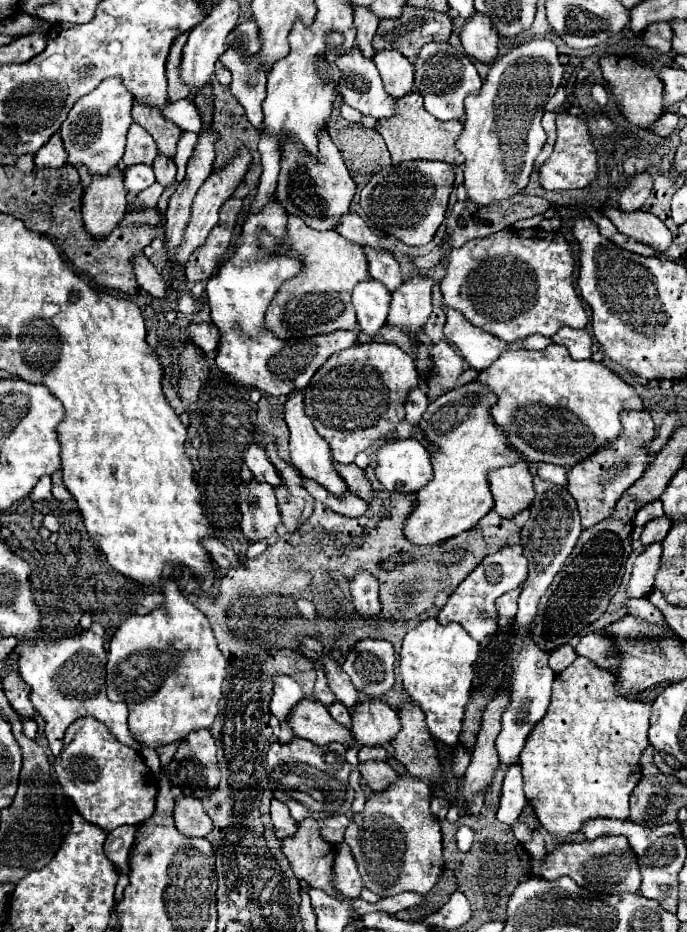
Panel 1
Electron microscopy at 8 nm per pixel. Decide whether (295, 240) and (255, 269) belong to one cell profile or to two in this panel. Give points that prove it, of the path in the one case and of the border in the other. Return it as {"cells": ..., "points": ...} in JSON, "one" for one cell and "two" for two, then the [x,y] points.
{"cells":"two","points":[[259,243],[260,249],[257,251],[259,259],[276,254],[291,254],[294,258],[298,257],[300,261]]}

